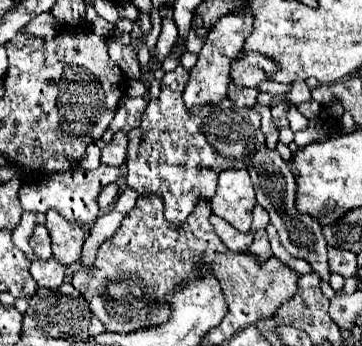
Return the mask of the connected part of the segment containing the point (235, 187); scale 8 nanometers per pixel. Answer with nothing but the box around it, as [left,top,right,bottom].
[210,168,256,232]

